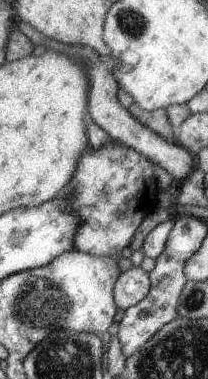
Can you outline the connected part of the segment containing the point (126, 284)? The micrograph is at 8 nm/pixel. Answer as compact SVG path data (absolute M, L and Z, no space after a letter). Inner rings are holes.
M130 268L122 272L114 286L114 304L124 312L134 304L142 302L150 290L150 276L140 268Z

